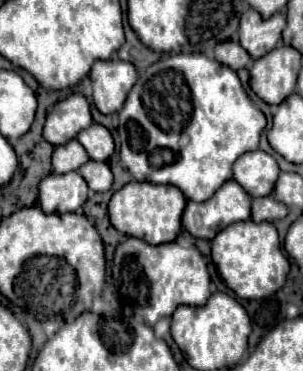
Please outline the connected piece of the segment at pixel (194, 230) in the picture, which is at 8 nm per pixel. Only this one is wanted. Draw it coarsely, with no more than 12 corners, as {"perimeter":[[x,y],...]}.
{"perimeter":[[230,179],[208,201],[188,201],[182,225],[214,239],[250,219],[252,197]]}

